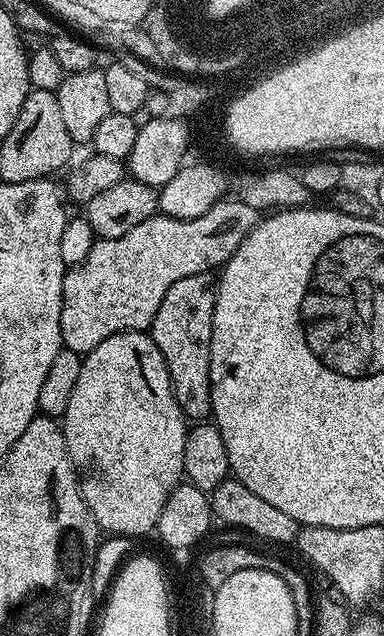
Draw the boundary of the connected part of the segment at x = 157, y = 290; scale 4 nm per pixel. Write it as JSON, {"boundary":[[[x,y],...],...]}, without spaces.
{"boundary":[[[221,199],[192,221],[156,215],[117,239],[96,240],[93,251],[63,275],[63,344],[85,355],[118,333],[150,330],[165,291],[185,275],[209,273],[227,260],[259,224],[260,214],[241,199]]]}

